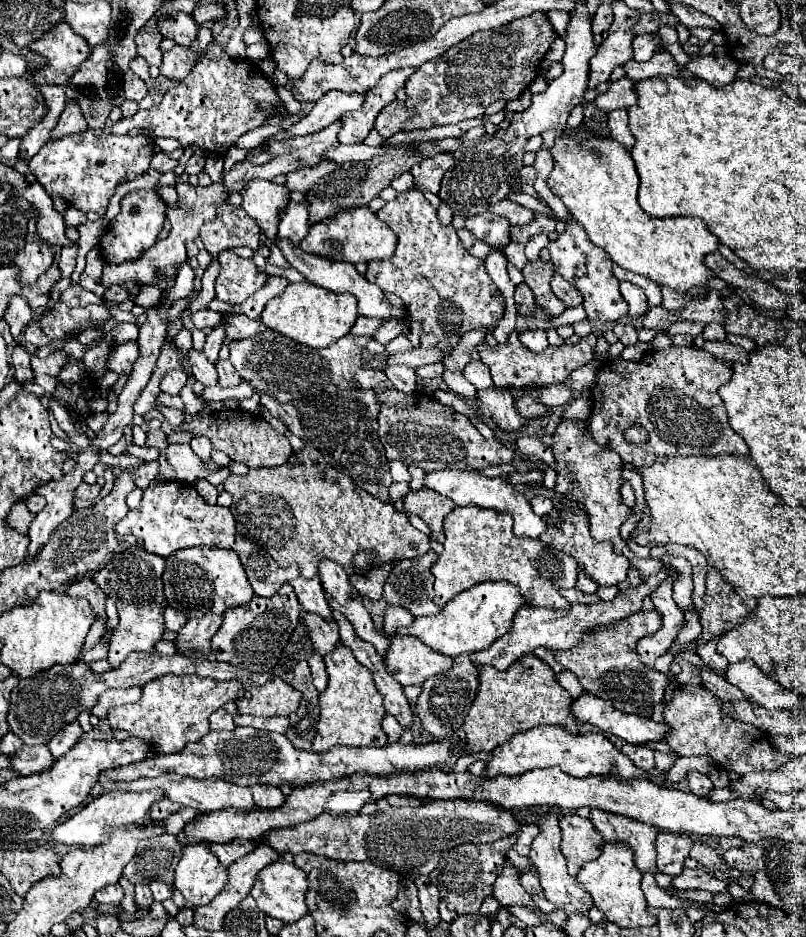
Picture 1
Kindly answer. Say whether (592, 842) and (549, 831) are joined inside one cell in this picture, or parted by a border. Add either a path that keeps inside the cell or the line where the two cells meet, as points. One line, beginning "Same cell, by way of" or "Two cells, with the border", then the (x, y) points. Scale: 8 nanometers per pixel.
Two cells, with the border (559, 819), (559, 826), (561, 829), (560, 849), (562, 850), (564, 857), (566, 857), (567, 859), (568, 873), (570, 875), (575, 876)

